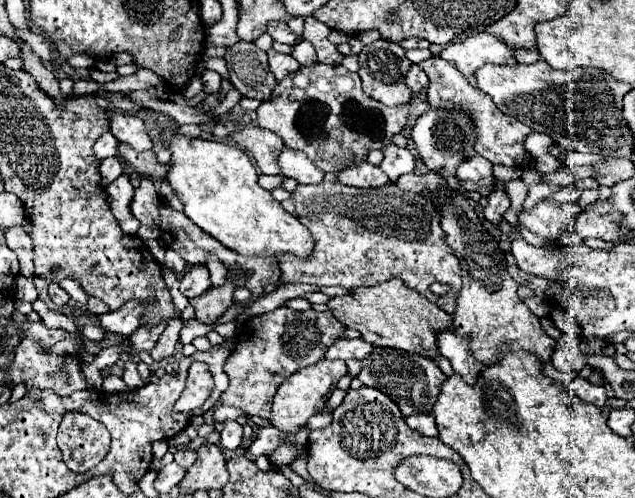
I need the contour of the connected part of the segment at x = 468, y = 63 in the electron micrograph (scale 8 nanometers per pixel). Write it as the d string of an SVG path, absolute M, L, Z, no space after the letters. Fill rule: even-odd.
M477 33L467 37L465 41L445 47L441 59L453 61L455 67L461 73L465 73L465 79L471 85L475 85L475 77L473 77L475 71L485 63L501 63L501 65L515 63L513 49L489 33Z

